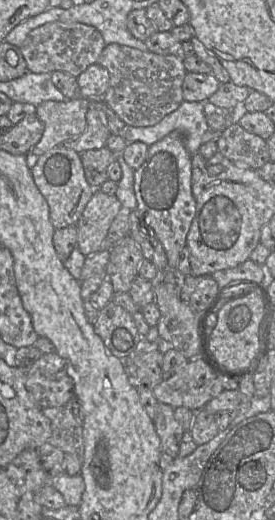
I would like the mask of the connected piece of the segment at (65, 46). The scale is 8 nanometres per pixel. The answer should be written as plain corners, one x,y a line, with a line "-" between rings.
50,22
33,29
19,49
29,72
61,71
77,78
90,65
98,62
105,46
101,33
93,26
76,22

